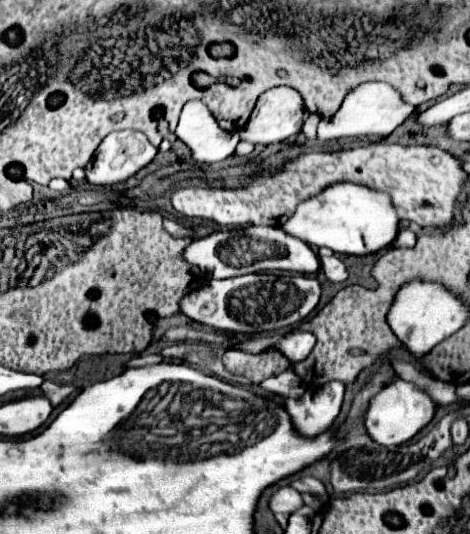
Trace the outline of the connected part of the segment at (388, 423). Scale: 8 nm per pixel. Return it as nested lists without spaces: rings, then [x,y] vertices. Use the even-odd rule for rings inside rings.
[[[397,379],[393,383],[389,383],[381,393],[377,393],[371,399],[369,409],[365,413],[367,433],[379,445],[385,445],[385,447],[389,447],[389,445],[401,445],[401,443],[409,441],[411,437],[415,437],[433,419],[435,405],[437,403],[425,391],[421,391],[413,383],[407,383],[403,379]]]

